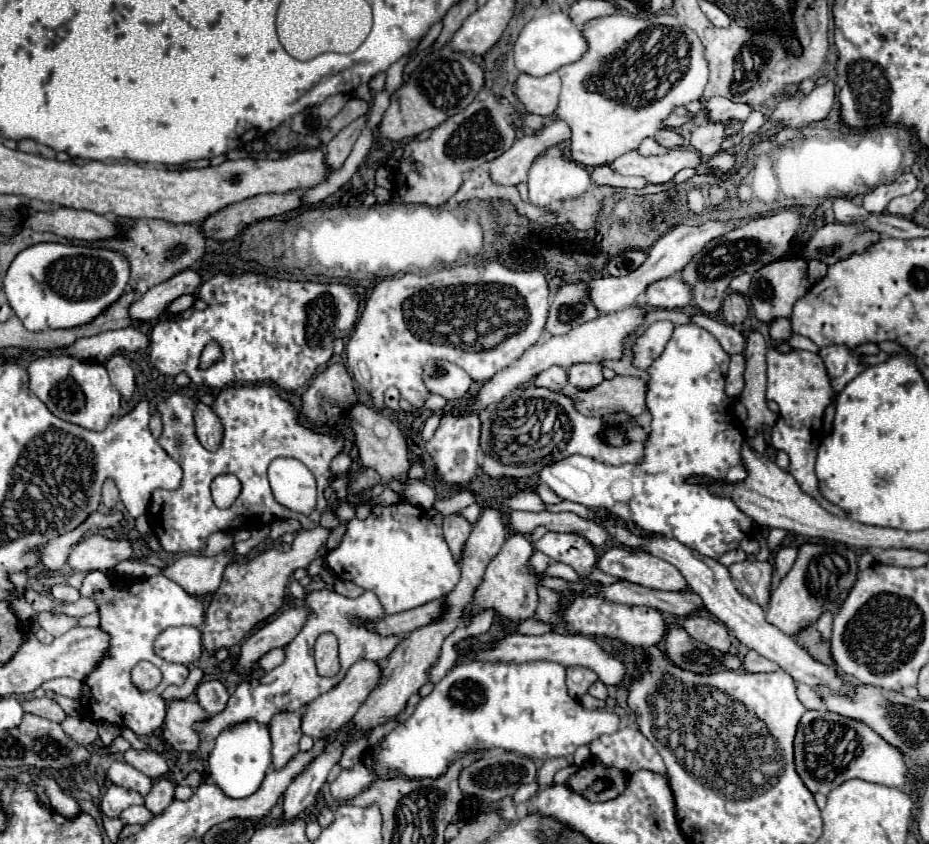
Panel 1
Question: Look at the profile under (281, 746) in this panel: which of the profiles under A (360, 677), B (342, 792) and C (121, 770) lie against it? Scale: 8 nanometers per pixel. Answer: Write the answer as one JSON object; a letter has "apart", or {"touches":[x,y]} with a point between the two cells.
{"A":{"touches":[300,723]},"B":"apart","C":"apart"}

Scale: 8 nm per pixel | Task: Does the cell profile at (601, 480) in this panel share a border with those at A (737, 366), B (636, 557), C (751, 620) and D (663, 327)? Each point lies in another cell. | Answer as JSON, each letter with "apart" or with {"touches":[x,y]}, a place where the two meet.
{"A":{"touches":[726,379]},"B":"apart","C":{"touches":[683,544]},"D":{"touches":[664,348]}}

